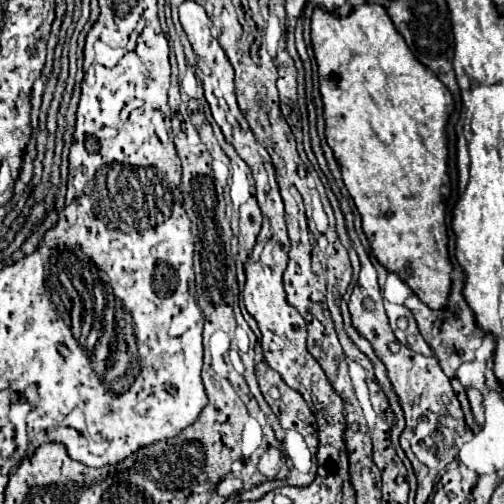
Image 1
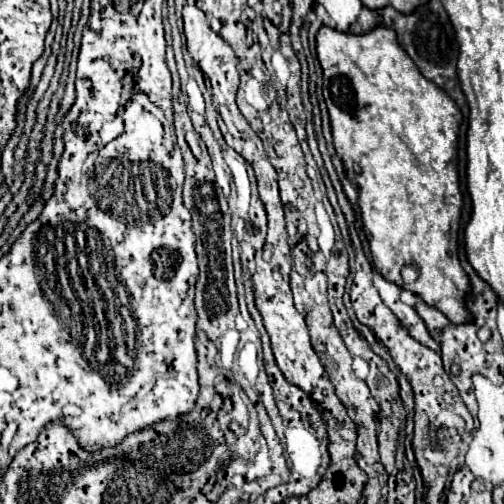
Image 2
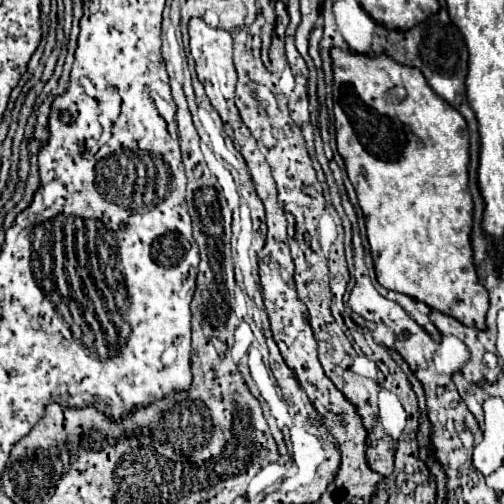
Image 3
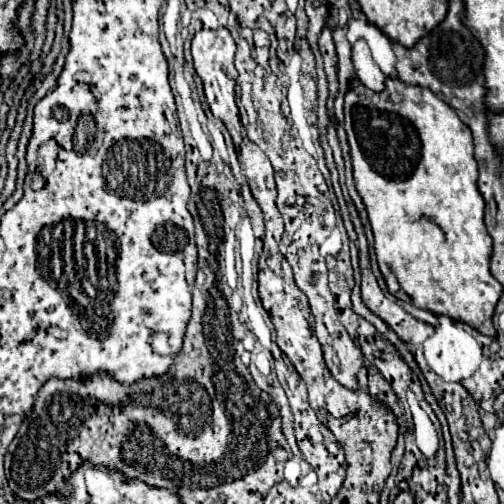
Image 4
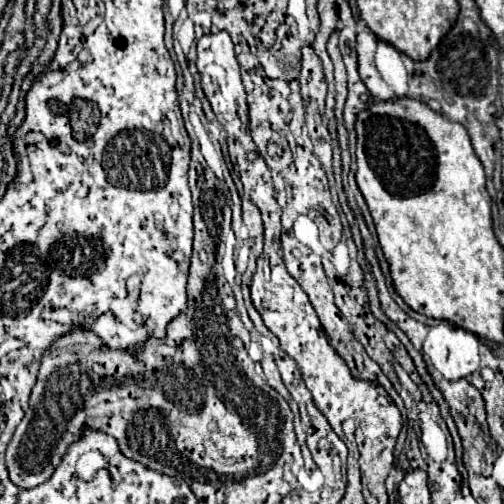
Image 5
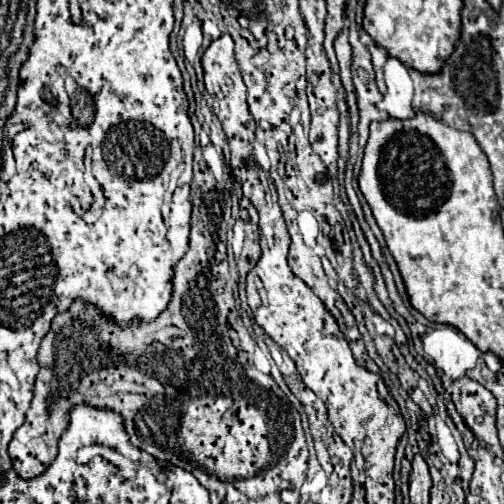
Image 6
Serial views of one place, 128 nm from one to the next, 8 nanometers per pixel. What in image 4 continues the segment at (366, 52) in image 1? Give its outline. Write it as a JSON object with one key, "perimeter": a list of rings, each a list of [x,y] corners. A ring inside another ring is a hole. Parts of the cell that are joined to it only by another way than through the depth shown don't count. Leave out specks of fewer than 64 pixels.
{"perimeter":[[[352,78],[348,82],[348,92],[344,94],[344,128],[346,128],[346,136],[348,136],[348,144],[350,144],[356,190],[358,190],[364,206],[366,206],[366,212],[368,212],[368,220],[370,220],[370,226],[374,232],[374,250],[376,250],[378,266],[380,266],[380,272],[384,276],[384,282],[386,282],[390,294],[394,294],[396,298],[400,298],[404,302],[412,302],[418,308],[424,308],[424,310],[430,310],[436,314],[444,314],[452,320],[466,322],[468,326],[476,328],[478,332],[482,332],[486,336],[496,336],[496,330],[492,326],[492,314],[494,314],[496,302],[502,294],[502,284],[492,278],[490,268],[488,268],[488,260],[492,254],[492,240],[484,226],[484,200],[476,186],[478,170],[476,170],[476,160],[474,160],[470,128],[456,116],[456,112],[448,104],[444,104],[428,88],[406,84],[400,78],[386,78],[386,88],[382,92],[374,92],[374,90],[366,88],[358,78]],[[394,90],[402,92],[400,104],[390,102],[390,92],[394,92]]]}

